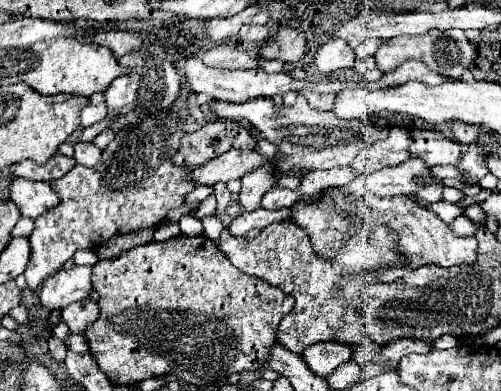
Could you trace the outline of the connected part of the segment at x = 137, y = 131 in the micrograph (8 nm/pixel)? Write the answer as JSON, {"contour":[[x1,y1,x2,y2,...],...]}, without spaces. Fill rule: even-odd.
{"contour":[[181,79,181,95,177,101,167,111,155,111,145,121,117,133,111,147,103,151,99,167,89,169,75,165,67,175,51,181,61,203,35,219,35,229,29,237,33,253,23,273,31,293,37,293,41,283,59,271,77,249,97,249,115,235,151,229,159,225,171,209,185,203,185,197,197,185,193,185,189,169,177,167,171,161,179,149,181,137,185,135,177,113,185,95,187,81]]}

